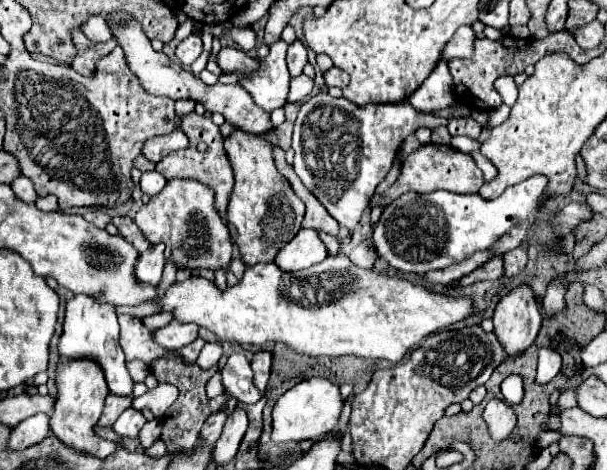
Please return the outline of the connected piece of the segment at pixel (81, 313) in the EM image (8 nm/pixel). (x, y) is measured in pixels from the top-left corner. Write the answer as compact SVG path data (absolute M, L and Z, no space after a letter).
M74 295L68 305L66 305L66 317L64 317L64 333L58 343L60 351L60 361L70 363L78 359L90 359L96 365L102 367L106 383L110 393L114 395L132 395L132 377L126 369L124 353L120 349L120 329L118 329L118 319L116 319L116 309L112 305L100 305L94 297L86 295Z

